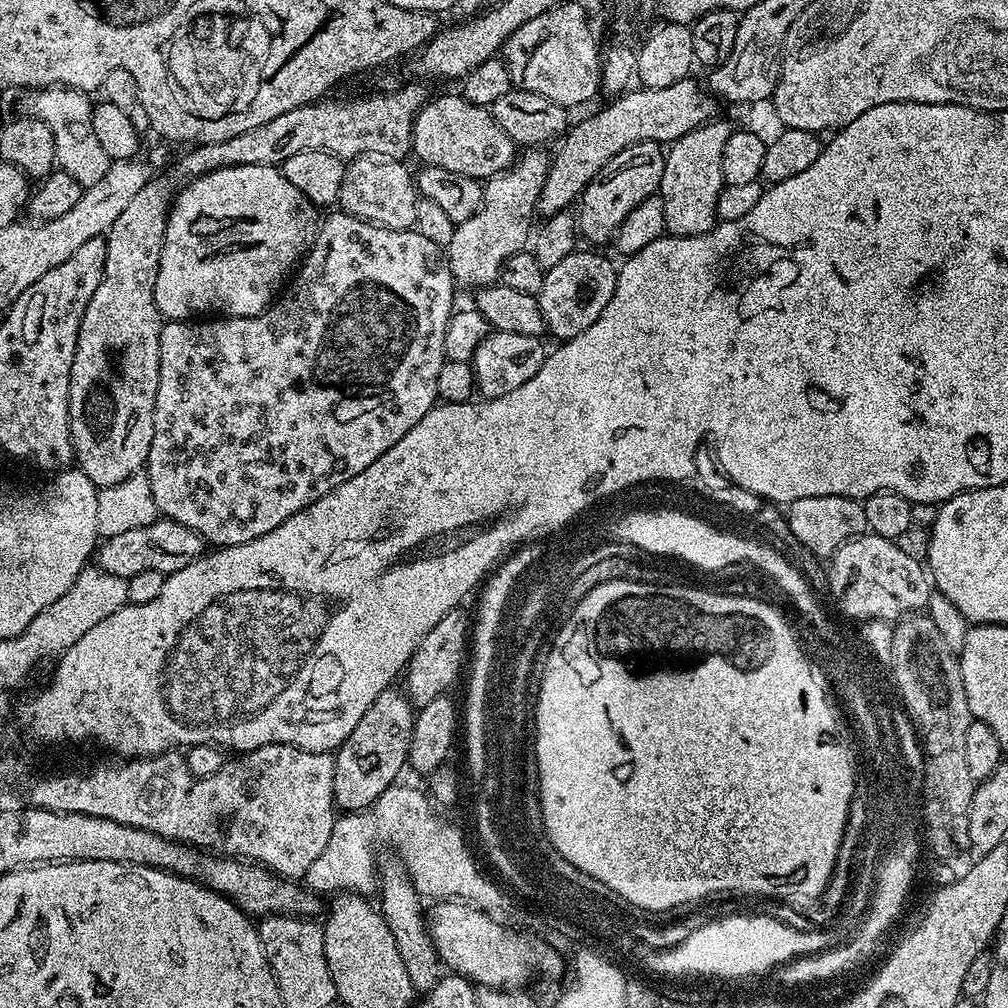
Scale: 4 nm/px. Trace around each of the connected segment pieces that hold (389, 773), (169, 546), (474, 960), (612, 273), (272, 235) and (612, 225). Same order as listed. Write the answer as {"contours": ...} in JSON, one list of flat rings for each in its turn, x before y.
{"contours":[[[400,689,384,691,371,704,370,710,362,716,361,722,351,731,350,737,340,745,334,756,335,778,333,801,346,812,364,811,370,808,386,789,399,779,403,768,407,767,409,750,413,742,416,710,411,699]],[[157,518,150,526,137,526,134,530,113,532,108,540,99,545,94,553,95,563,100,563,99,571,109,576,127,578,142,574,142,570,158,570,165,574,182,570,205,555,206,541,194,530,167,518]],[[445,899,443,902,436,902,431,905,430,915,427,917,428,929,432,935,434,946,440,955,440,962,445,969,451,970,455,975,464,976,477,986,484,988,498,988,501,990,520,990,535,972,544,978,563,977,564,960,548,944,539,944,531,940,524,932,515,932,507,928,491,912,484,912,475,908,470,903,461,902,458,899]],[[583,250,572,252,566,258,562,258,562,262,558,262,558,266,547,269,544,274,544,282,538,297,538,303,544,314,547,331,549,333,553,332,558,338,557,341,560,342,573,340,578,334,590,330,590,326,594,326,594,322,598,322,602,310,606,310,606,306,614,298,617,265,615,263,612,265,606,257,599,256,596,253,599,251,588,251,592,252,583,252]],[[230,166,207,172,204,176,197,176,185,183,176,194,172,207,168,213,168,226,164,232,164,250,160,259,160,273,156,279,154,298,165,321,190,320,193,318,208,318,213,314,226,316,257,316,262,314,277,299,278,293,285,287,286,281,293,275,294,269,301,263,307,253,310,242,315,240,318,231,317,205,311,204,284,177,283,171,276,166]],[[638,142,622,154,610,158,602,171,589,182,584,189,584,195,580,197,578,204,578,228,589,240,589,245,600,246,613,239,624,225,624,219,646,198,657,195,664,173,665,149,654,142]]]}

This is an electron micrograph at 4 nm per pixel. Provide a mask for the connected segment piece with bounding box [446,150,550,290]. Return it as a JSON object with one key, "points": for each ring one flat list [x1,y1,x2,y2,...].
{"points":[[528,150,525,152,528,153,526,153,525,156,523,153,523,155,517,159,516,163,513,164,511,168,507,168,507,170,504,172,499,172,497,176,493,176,491,180,484,184,484,200,480,204,480,209,474,214,474,218,466,218,466,222,462,222,456,226,456,229,454,230,454,238,450,238,450,242,446,246,446,255,448,257,448,265,452,271,452,276,455,278,457,285,464,287,465,284,466,287,472,288,471,290,479,290,497,283,497,281,501,279,502,273,508,263,508,259,514,254,525,251,525,249,529,247,530,237,534,232,534,224,532,228,532,219,537,219,538,216,538,209,540,207,540,195,542,194,542,188,546,182,546,176,548,174,550,165,550,156,549,153,548,155,544,153,547,152,544,150]]}

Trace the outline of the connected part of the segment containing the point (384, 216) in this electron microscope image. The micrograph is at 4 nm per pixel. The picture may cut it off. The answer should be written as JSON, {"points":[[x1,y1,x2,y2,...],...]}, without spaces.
{"points":[[361,152,347,165,344,174,344,184,340,188,339,207,363,220,370,221,383,228,412,228,418,218,418,202,421,197,414,179,413,169,407,168,404,160,386,158,386,154,370,154]]}

